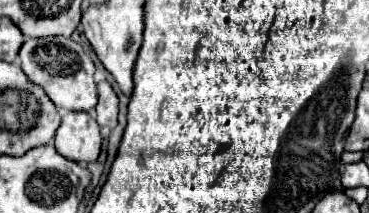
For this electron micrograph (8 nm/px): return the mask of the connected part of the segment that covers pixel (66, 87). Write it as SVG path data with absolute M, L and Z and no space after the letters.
M69 37L25 39L19 51L19 61L25 75L41 85L61 111L91 111L97 105L97 85L93 79L95 63L77 41Z

